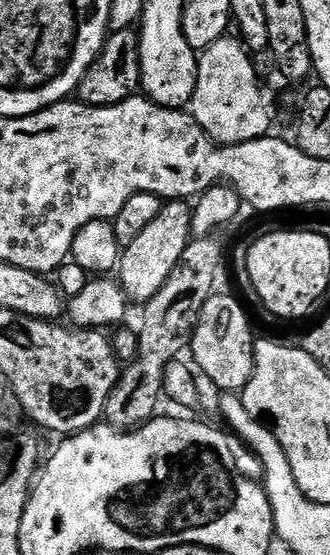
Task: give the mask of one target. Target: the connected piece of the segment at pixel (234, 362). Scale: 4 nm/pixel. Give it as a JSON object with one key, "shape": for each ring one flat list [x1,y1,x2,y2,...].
{"shape":[[214,293,208,298,198,317,198,325,190,344,191,362,201,376,204,374,214,386,221,387,221,392,240,393,254,373,256,352,252,323,248,320,243,305,234,296,220,294]]}

